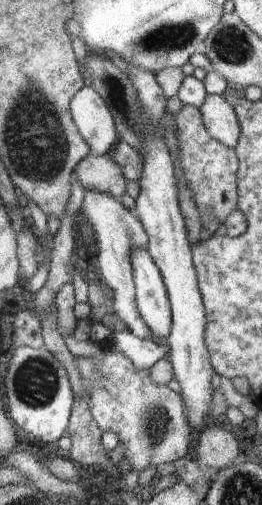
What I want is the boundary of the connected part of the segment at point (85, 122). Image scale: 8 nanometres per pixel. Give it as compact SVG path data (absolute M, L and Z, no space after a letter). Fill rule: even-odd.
M90 86L82 87L71 100L71 117L77 124L77 129L81 132L84 140L91 148L92 155L104 155L109 153L111 148L119 140L117 128L102 97Z

